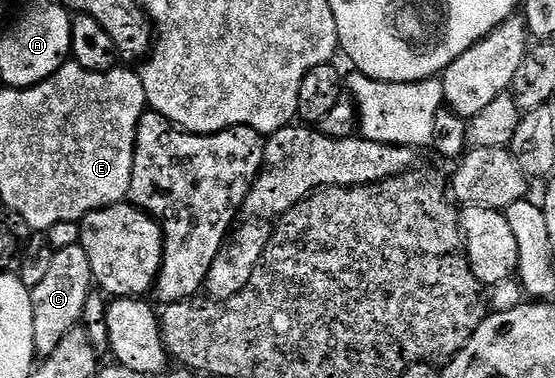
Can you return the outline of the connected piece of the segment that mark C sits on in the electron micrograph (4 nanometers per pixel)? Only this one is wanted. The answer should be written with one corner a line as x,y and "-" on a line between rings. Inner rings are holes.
82,245
54,251
54,259
41,284
30,295
32,300
32,340
39,359
52,356
60,340
81,323
84,304
92,293
94,277

